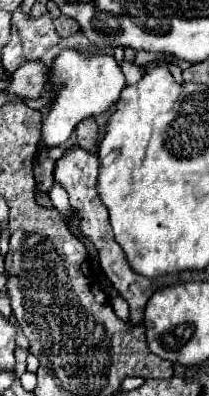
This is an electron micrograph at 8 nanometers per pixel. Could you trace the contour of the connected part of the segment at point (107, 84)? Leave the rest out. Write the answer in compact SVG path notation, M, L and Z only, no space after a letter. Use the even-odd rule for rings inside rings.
M63 50L51 66L51 84L65 86L59 90L47 118L43 120L41 138L47 146L61 146L79 122L107 112L119 100L119 94L125 88L125 76L113 56L85 56L77 50Z

